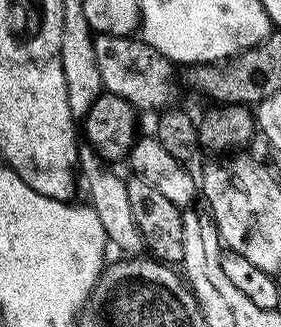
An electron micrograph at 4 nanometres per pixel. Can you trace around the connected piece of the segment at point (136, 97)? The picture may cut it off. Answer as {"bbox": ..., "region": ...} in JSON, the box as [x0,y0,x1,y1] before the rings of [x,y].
{"bbox":[93,32,179,113],"region":[[[102,32],[94,35],[93,49],[95,66],[99,66],[99,78],[105,92],[123,98],[133,109],[142,113],[143,111],[156,113],[178,103],[179,76],[173,73],[175,71],[173,61],[159,54],[159,50],[155,50],[144,40],[136,35],[113,36],[109,32]]]}

